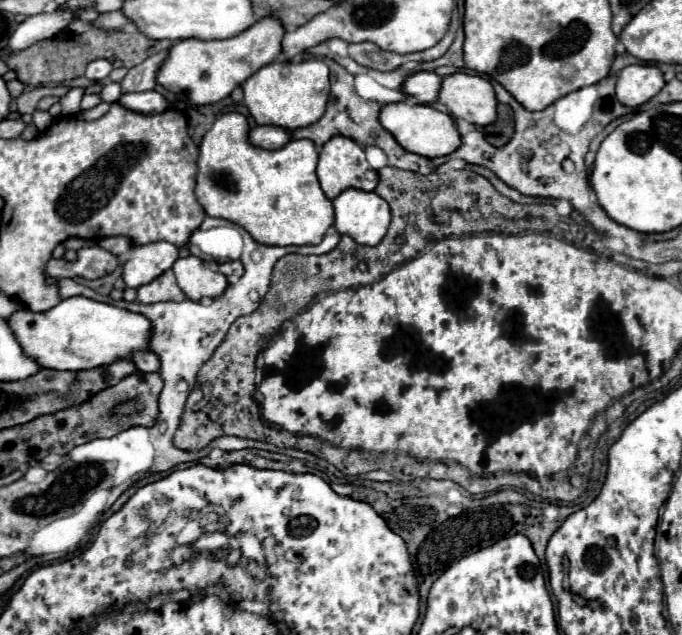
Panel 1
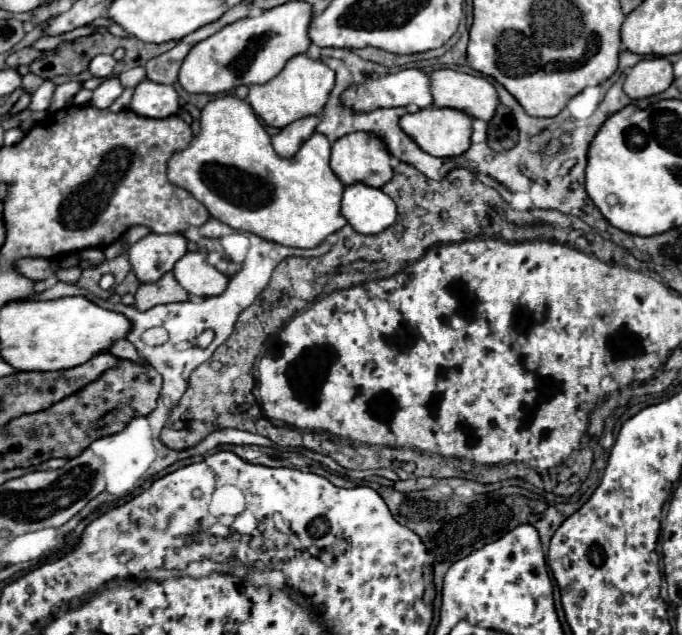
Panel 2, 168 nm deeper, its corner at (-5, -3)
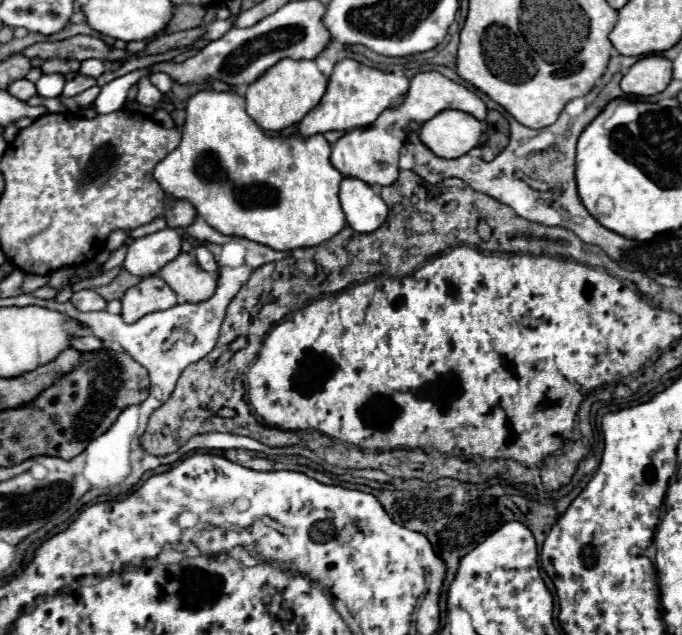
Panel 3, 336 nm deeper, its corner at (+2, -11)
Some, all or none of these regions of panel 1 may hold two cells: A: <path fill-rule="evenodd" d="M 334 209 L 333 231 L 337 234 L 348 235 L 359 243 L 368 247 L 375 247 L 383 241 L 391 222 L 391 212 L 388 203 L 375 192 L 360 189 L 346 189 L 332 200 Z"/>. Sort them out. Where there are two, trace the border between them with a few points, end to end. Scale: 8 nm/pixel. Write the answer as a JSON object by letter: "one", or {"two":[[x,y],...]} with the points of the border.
{"A":"one"}

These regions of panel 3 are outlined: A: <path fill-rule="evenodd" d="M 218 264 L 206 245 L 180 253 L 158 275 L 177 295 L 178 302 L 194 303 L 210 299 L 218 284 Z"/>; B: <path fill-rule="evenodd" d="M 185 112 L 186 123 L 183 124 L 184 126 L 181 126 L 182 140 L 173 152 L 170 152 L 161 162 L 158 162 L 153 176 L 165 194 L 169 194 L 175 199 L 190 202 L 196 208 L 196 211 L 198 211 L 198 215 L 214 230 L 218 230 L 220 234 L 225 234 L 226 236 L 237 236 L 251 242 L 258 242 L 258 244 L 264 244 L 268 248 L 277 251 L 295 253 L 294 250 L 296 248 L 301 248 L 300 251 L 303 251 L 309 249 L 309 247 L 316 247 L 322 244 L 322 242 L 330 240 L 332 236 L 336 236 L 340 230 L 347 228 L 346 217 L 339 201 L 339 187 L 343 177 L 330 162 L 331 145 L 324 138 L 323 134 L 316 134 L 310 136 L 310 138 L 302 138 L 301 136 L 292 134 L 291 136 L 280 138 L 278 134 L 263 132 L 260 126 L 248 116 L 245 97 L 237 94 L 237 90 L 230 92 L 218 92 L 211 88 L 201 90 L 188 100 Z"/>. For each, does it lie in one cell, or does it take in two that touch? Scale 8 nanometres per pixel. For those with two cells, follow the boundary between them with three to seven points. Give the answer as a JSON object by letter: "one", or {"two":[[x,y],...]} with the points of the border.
{"A":{"two":[[194,251],[197,263],[207,271],[216,274]]},"B":"one"}

